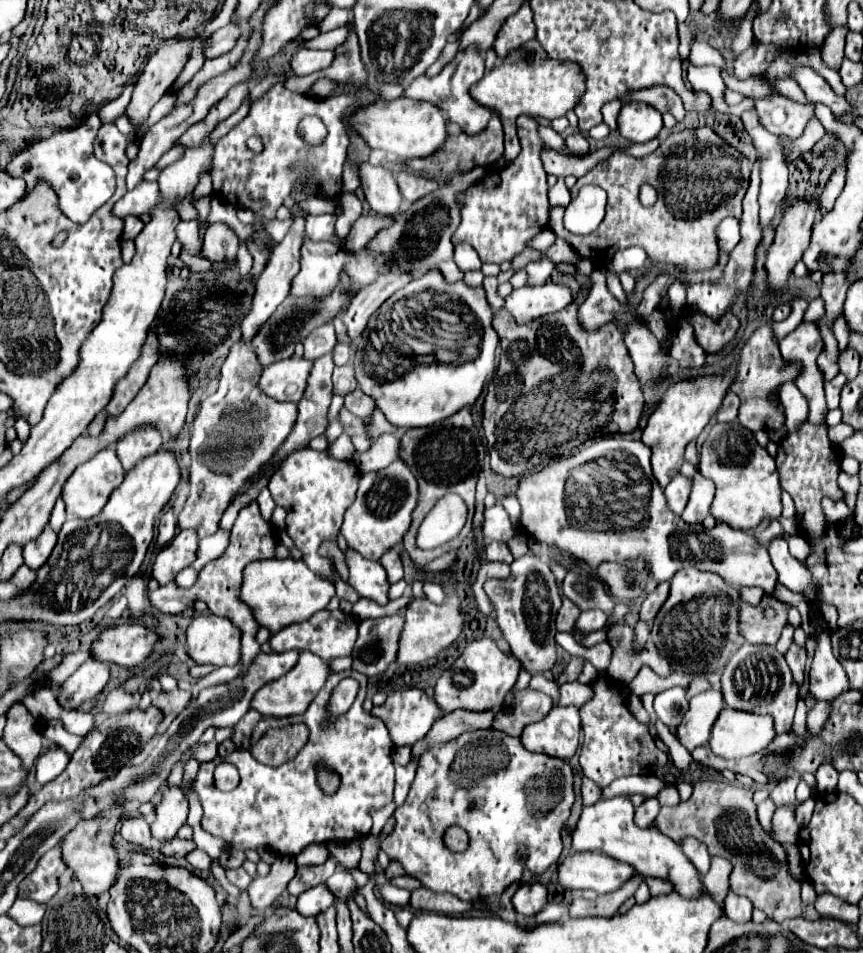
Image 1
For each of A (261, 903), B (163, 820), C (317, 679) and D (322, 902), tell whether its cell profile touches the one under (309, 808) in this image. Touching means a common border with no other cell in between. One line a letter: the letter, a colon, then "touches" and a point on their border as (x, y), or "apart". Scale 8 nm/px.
A: touches (287, 855)
B: touches (182, 791)
C: touches (313, 698)
D: apart

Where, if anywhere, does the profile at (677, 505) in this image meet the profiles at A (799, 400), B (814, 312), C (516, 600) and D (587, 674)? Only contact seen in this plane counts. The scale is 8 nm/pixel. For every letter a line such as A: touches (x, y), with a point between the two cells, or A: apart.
A: apart
B: apart
C: apart
D: apart

